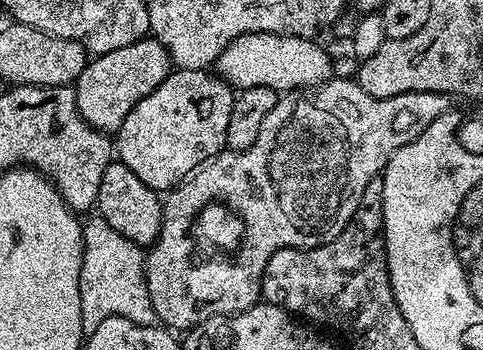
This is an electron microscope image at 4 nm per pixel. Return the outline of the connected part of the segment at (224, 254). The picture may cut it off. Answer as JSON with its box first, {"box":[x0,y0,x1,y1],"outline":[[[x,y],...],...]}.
{"box":[145,78,448,330],"outline":[[[332,78],[326,84],[318,85],[314,90],[296,90],[290,94],[280,95],[273,110],[269,110],[268,116],[265,117],[265,122],[261,125],[261,134],[257,134],[257,142],[253,142],[253,146],[249,146],[243,152],[224,150],[217,153],[212,160],[196,168],[182,184],[176,184],[166,193],[163,200],[163,225],[159,231],[159,239],[150,245],[145,256],[147,289],[156,317],[168,329],[190,330],[199,324],[204,324],[206,320],[212,320],[214,316],[236,316],[238,312],[249,310],[253,305],[260,303],[263,294],[263,271],[269,258],[273,258],[273,254],[277,254],[277,250],[282,248],[316,248],[333,242],[333,238],[337,238],[337,234],[345,230],[349,218],[353,218],[361,202],[361,194],[365,194],[365,186],[369,186],[369,182],[377,179],[386,168],[392,154],[401,150],[401,146],[416,140],[434,120],[441,118],[441,114],[448,111],[448,108],[448,97],[442,96],[439,92],[410,92],[397,94],[388,100],[378,100],[365,94],[365,90],[361,90],[361,86],[354,79]]]}

